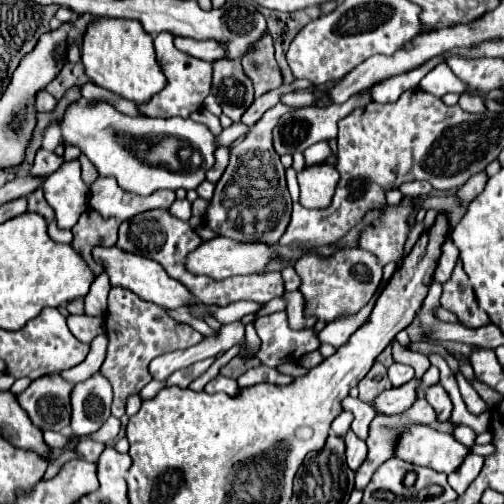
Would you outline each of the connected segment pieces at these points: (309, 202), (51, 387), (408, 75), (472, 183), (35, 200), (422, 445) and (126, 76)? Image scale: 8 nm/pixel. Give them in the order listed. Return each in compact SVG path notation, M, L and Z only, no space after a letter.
M329 164L307 166L297 174L301 188L301 206L305 208L325 208L331 202L339 174Z
M49 374L33 380L17 400L37 428L61 432L69 426L71 388L73 384L65 382L61 376Z
M435 58L435 62L429 62L425 66L419 66L415 70L409 70L405 74L399 76L391 76L387 80L383 80L383 84L377 86L377 92L373 92L373 100L379 104L387 104L387 102L397 102L399 96L411 88L415 88L419 84L419 80L439 64L441 60Z
M479 172L479 174L475 174L475 176L471 176L461 188L459 188L459 196L465 200L465 202L471 202L481 190L483 190L483 186L485 186L485 182L487 182L487 172Z
M37 188L35 192L31 192L31 194L27 196L27 210L37 212L37 214L41 214L41 216L47 218L47 220L53 220L53 218L55 218L55 216L53 216L53 208L47 204L41 188Z
M411 424L407 426L395 440L395 456L417 466L427 466L437 472L453 472L459 468L459 462L463 462L463 456L467 456L469 448L459 444L451 434L443 434L431 426L421 426L421 424Z
M97 20L91 24L81 44L81 62L85 66L85 74L97 86L135 104L149 102L167 86L167 78L155 58L153 38L143 32L143 26L135 20Z

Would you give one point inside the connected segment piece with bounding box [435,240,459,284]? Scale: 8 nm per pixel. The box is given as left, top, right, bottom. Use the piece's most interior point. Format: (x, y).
(448, 261)

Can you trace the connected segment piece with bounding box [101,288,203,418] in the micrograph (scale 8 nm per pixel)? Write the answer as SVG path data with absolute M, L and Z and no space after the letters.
M111 288L109 308L105 316L105 330L109 336L109 348L101 372L103 376L107 376L107 380L113 386L115 398L113 398L111 412L115 418L121 418L125 414L127 398L131 394L137 394L145 384L151 382L147 366L155 356L171 350L183 350L203 340L203 336L197 330L193 330L189 324L173 322L163 308L141 300L127 288Z

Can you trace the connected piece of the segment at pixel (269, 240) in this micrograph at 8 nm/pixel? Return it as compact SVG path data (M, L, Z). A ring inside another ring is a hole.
M277 104L269 108L259 122L251 126L247 136L231 146L229 166L225 168L221 180L215 184L213 198L205 212L205 224L215 232L241 242L261 242L273 246L279 242L283 232L287 230L291 218L291 196L285 184L285 170L281 160L271 144L271 130L277 124L283 112L291 110L285 104Z

